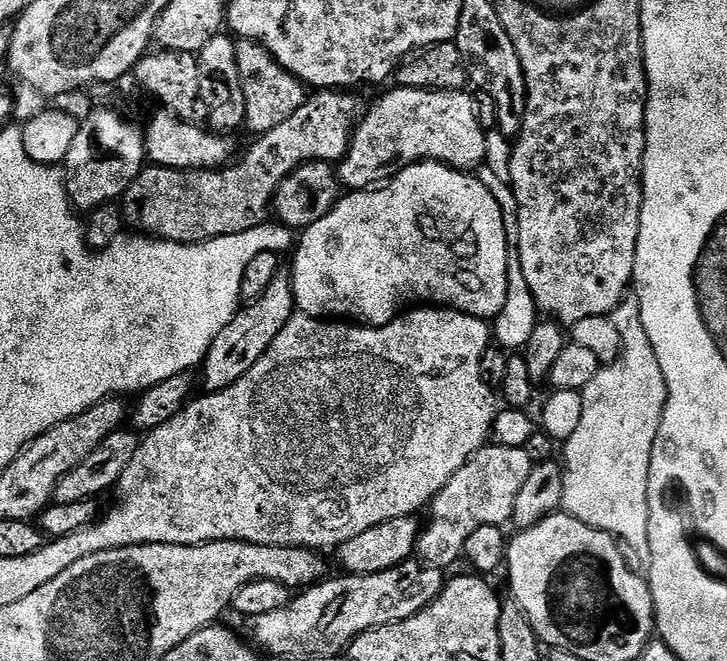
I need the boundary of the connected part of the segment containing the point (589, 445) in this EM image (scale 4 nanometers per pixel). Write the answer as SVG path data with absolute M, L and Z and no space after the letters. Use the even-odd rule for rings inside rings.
M635 294L625 295L620 305L610 313L610 318L620 335L620 354L611 361L610 366L600 367L598 374L594 374L591 382L584 387L582 420L578 430L563 445L562 508L567 515L586 522L586 526L594 526L615 536L617 541L626 545L633 557L636 555L641 560L641 565L647 566L652 563L648 525L648 471L654 438L658 434L658 426L662 422L662 414L668 401L668 387L662 374L662 366L658 366L658 354L654 354L654 346L646 334L646 326L642 326L640 299Z

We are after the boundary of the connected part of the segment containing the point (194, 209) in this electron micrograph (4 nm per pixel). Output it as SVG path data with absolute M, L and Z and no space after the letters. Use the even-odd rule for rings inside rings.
M316 90L305 99L302 107L294 110L282 126L257 135L256 140L244 152L241 160L233 159L222 168L195 168L194 170L174 170L173 168L145 167L134 178L122 197L124 219L133 229L158 240L174 240L179 244L201 244L219 236L242 234L242 230L254 230L254 226L267 224L274 208L276 191L285 178L298 170L306 162L322 160L339 162L348 153L348 142L362 115L362 107L355 95L341 94L336 90Z

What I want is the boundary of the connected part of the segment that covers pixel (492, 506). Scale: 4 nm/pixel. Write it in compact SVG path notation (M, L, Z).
M492 442L479 448L430 501L433 520L423 525L416 540L415 555L425 564L448 570L456 559L461 559L466 538L470 538L478 526L507 525L512 519L518 490L522 490L526 478L530 478L532 465L532 454L527 447L511 448Z

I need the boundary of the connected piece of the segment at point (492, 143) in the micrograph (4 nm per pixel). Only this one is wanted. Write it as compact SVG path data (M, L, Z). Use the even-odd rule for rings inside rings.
M498 130L489 131L487 136L486 164L481 165L477 169L476 174L480 177L483 185L494 194L494 198L498 202L506 222L508 289L506 290L506 306L502 306L502 310L494 318L494 340L499 347L509 350L523 350L526 342L530 342L530 334L534 334L534 326L538 323L538 309L534 302L534 294L530 294L530 286L526 286L526 277L522 275L522 262L518 254L517 198L513 194L511 185L507 182L511 179L509 172L510 162L512 161L512 149L513 145L509 137L504 136Z

